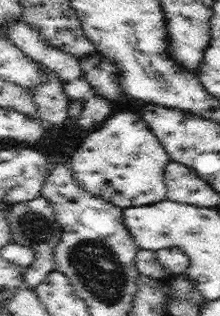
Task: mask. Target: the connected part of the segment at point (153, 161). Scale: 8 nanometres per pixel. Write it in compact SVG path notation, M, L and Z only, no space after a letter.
M121 111L113 114L98 130L91 132L74 153L72 156L74 171L82 186L97 196L112 200L123 209L147 206L168 199L166 172L173 161L172 156L146 121L144 114L139 111Z

